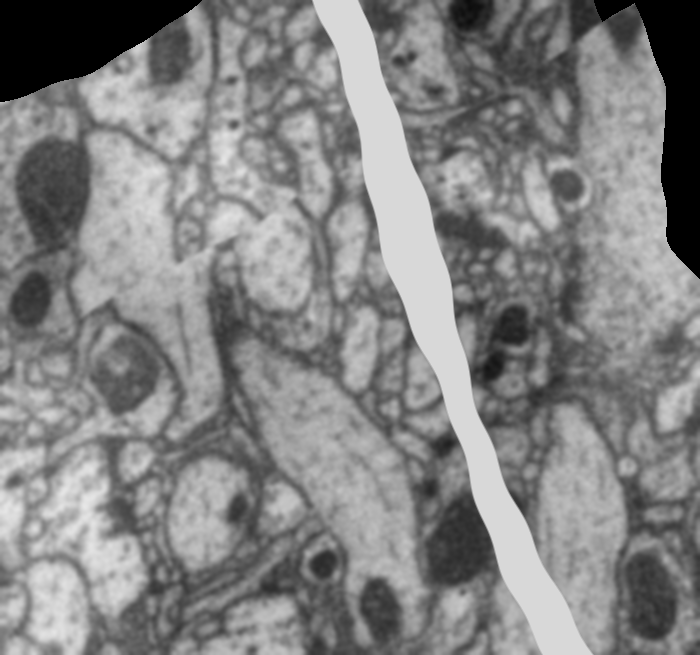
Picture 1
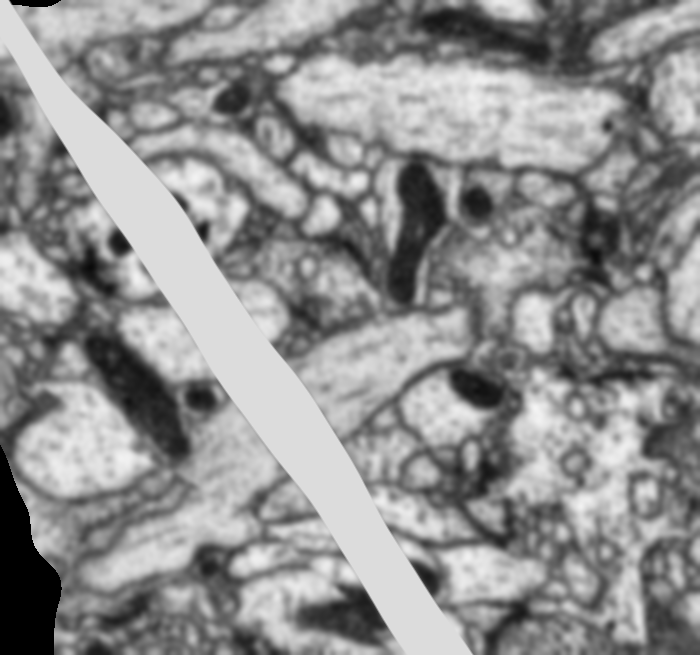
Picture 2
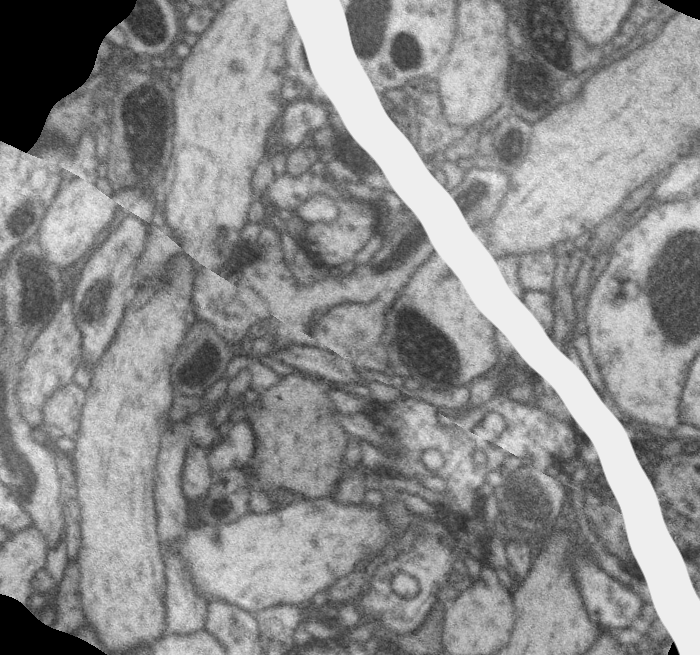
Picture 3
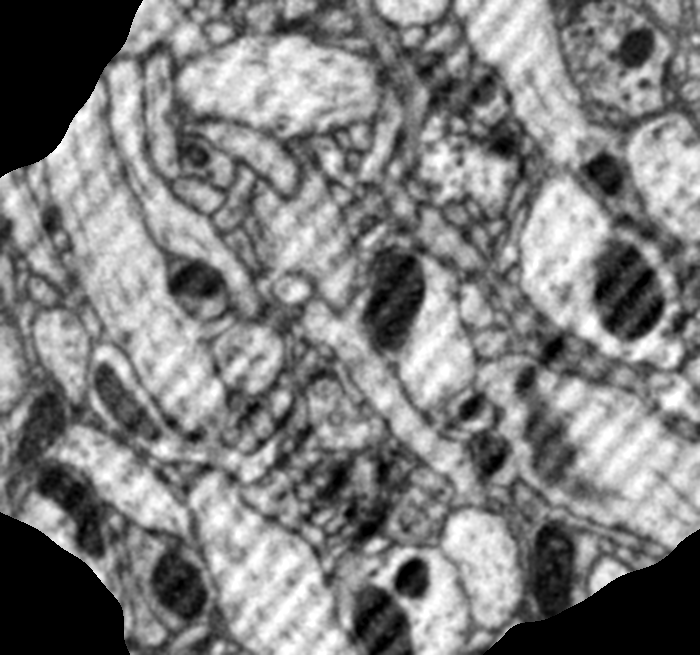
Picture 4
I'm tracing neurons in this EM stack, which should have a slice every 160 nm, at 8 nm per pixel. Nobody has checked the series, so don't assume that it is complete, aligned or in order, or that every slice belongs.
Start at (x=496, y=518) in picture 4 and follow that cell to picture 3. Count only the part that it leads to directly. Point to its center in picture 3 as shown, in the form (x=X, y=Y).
(x=471, y=84)

